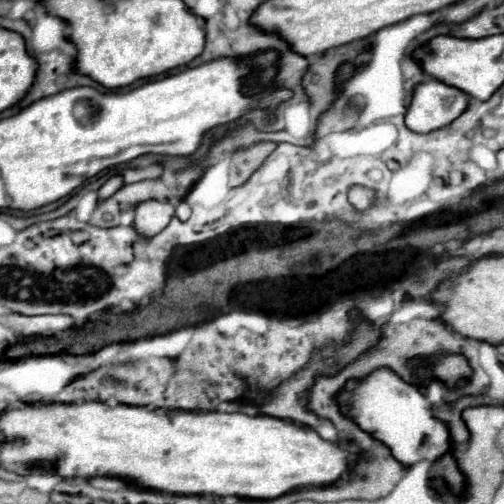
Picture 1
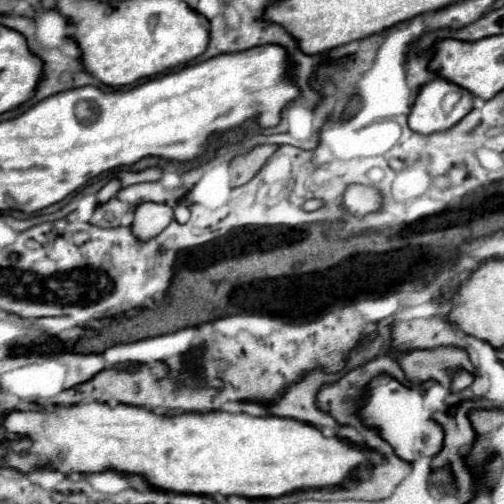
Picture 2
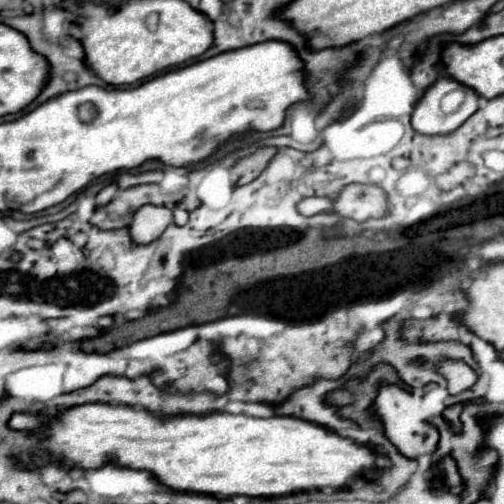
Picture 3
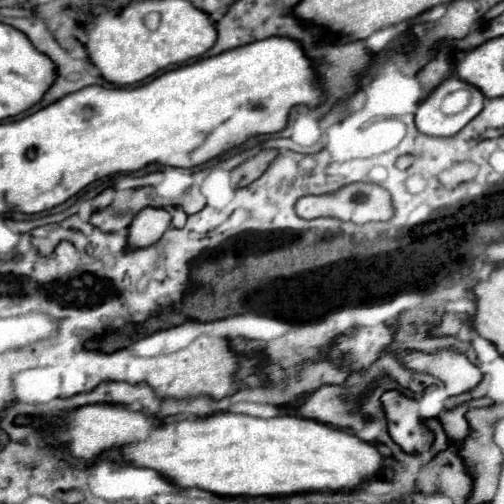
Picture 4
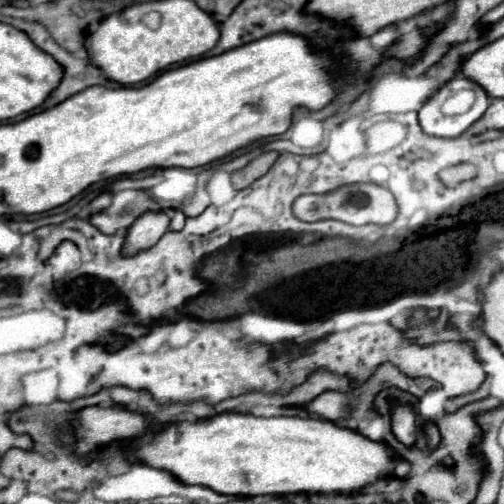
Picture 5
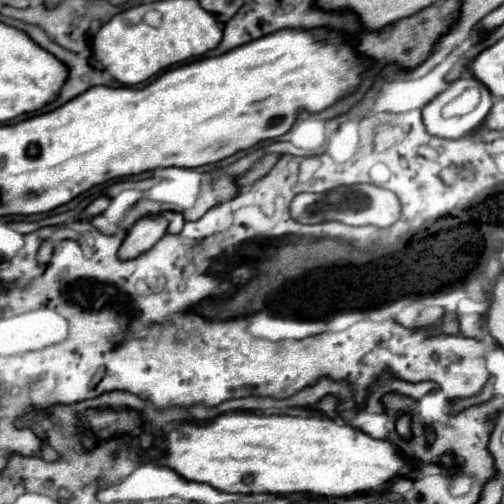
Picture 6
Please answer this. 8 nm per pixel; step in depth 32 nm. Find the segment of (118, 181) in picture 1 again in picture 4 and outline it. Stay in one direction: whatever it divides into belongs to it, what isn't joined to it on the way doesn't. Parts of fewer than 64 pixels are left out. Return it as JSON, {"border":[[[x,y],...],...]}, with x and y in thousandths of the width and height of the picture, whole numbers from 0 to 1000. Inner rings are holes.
{"border":[[[210,373],[210,377],[202,377],[202,381],[187,393],[187,413],[210,413],[214,405],[222,405],[226,385],[230,385],[226,373]]]}

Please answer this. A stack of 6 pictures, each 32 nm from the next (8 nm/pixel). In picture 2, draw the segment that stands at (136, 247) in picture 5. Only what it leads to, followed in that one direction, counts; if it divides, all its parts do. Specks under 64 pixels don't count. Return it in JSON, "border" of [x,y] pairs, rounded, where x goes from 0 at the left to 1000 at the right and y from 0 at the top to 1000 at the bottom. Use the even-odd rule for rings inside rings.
{"border":[[[286,401],[266,421],[262,460],[278,476],[298,476],[313,468],[345,433],[345,417],[333,405],[313,401]]]}

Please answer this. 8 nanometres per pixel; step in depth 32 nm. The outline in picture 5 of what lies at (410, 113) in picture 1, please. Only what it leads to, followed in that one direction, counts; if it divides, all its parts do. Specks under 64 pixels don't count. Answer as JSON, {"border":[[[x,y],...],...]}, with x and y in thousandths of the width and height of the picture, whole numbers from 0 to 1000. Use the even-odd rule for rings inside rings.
{"border":[[[909,147],[909,151],[901,151],[893,163],[885,163],[885,167],[829,218],[829,242],[833,242],[833,254],[837,254],[845,266],[853,266],[853,270],[905,274],[905,270],[913,270],[937,242],[944,242],[944,238],[960,226],[960,218],[968,214],[968,206],[972,206],[972,194],[964,190],[964,183],[960,183],[948,167],[925,159],[917,147]],[[917,175],[933,175],[933,179],[944,183],[944,202],[940,202],[940,210],[937,210],[925,226],[917,226],[917,230],[877,230],[877,218],[873,218],[873,214],[877,214],[881,198],[885,198],[889,190],[905,187],[905,183],[917,179]]]}

